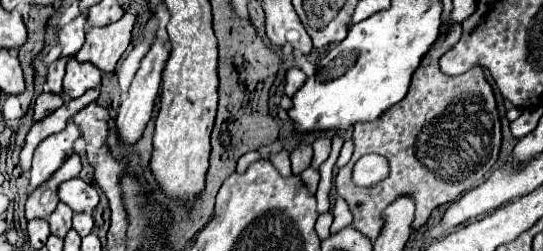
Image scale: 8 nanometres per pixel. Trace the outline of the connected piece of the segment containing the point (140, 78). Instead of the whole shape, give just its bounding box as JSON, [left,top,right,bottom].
[117,37,171,145]

